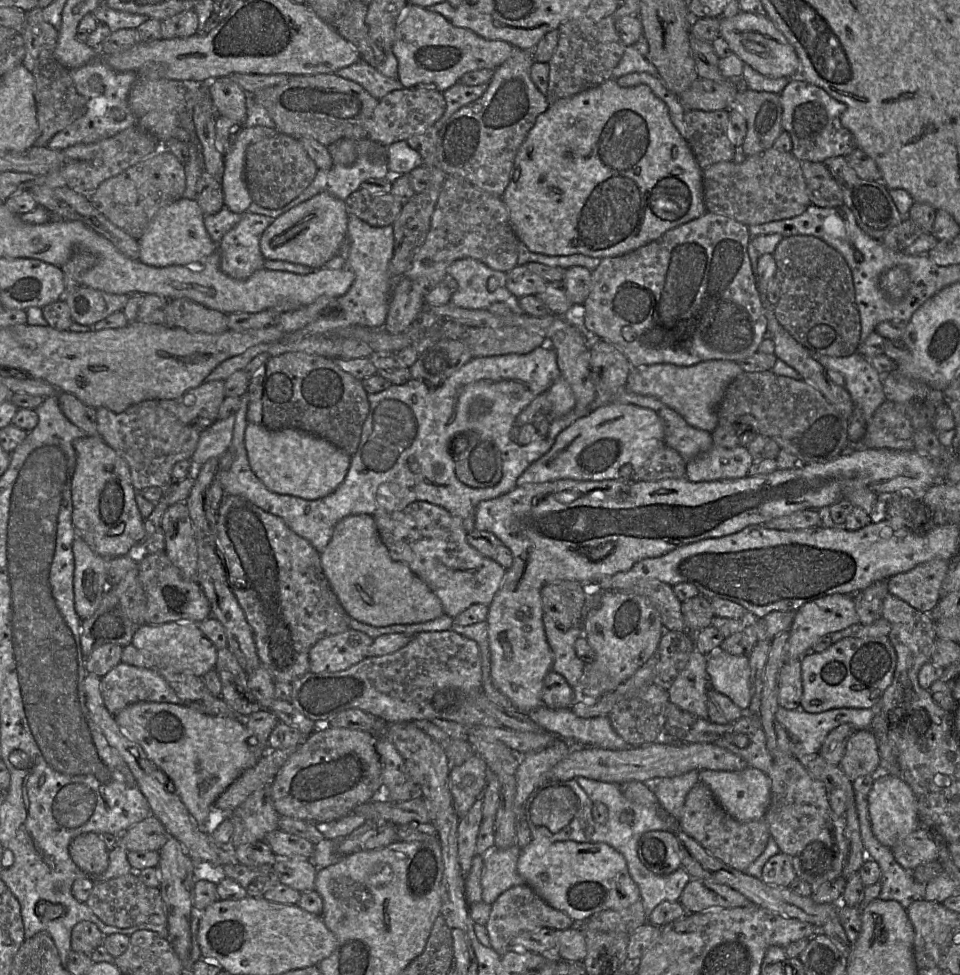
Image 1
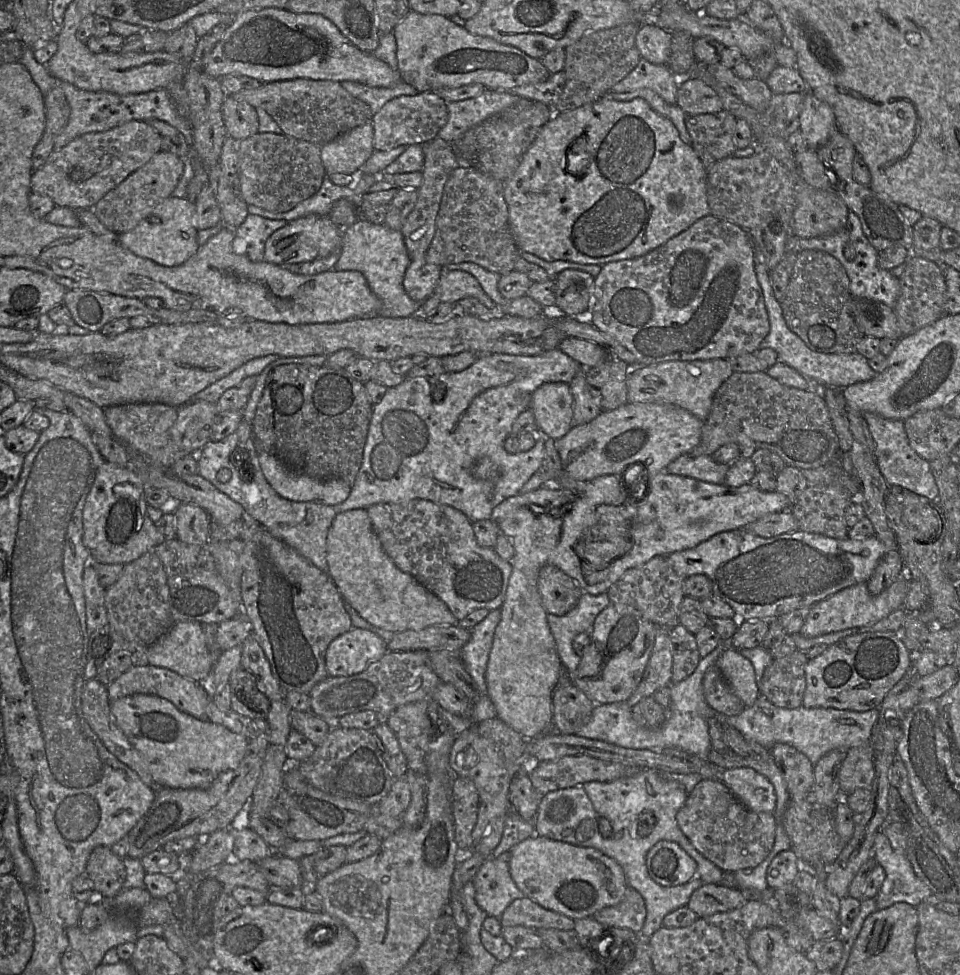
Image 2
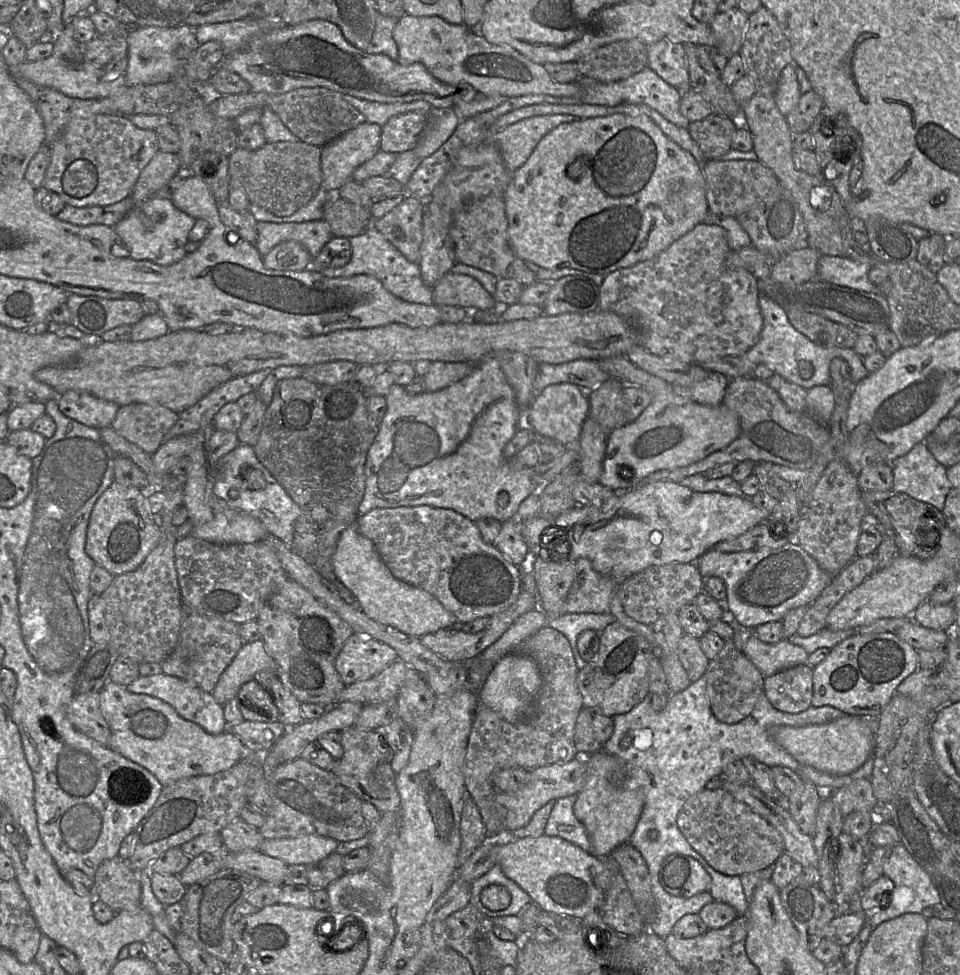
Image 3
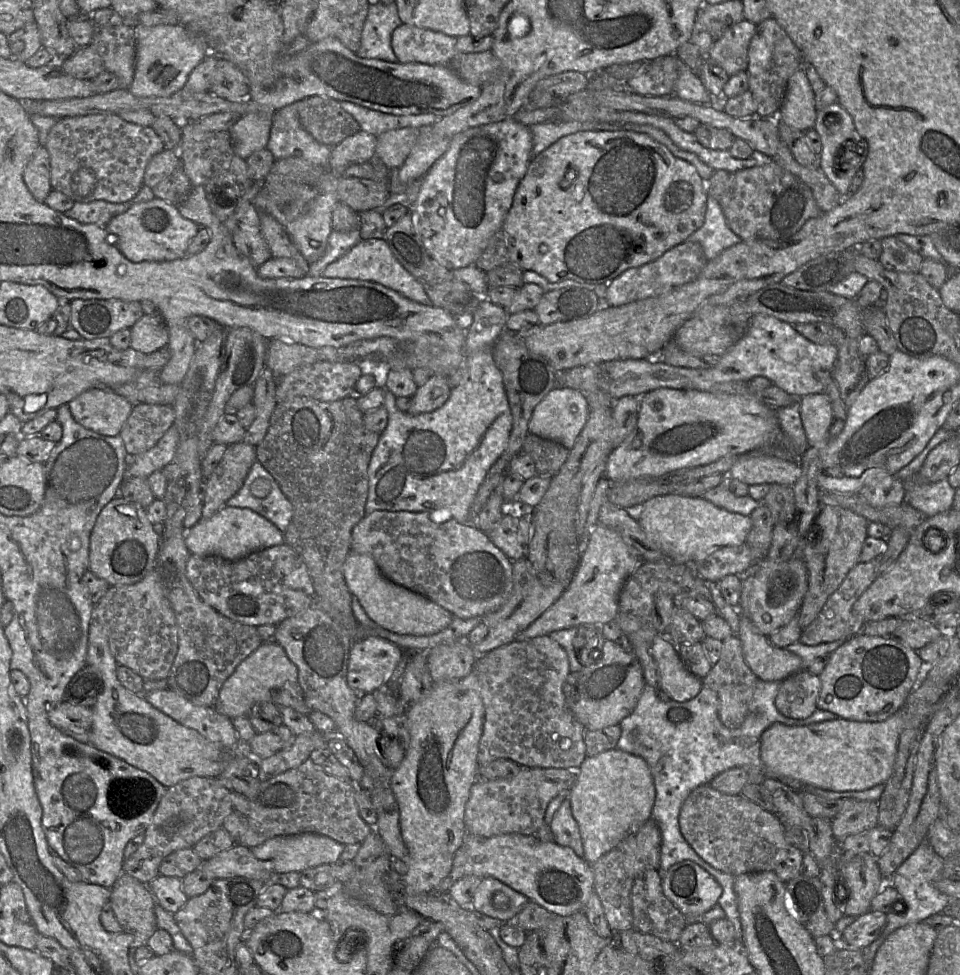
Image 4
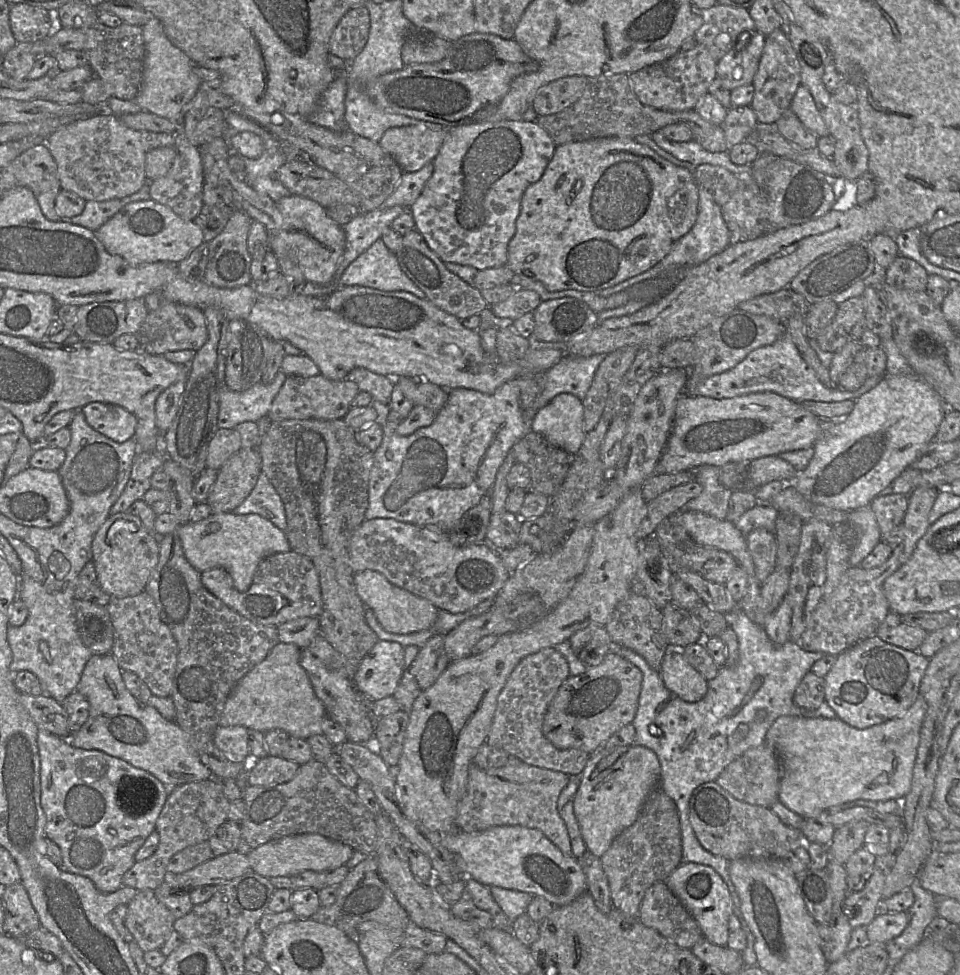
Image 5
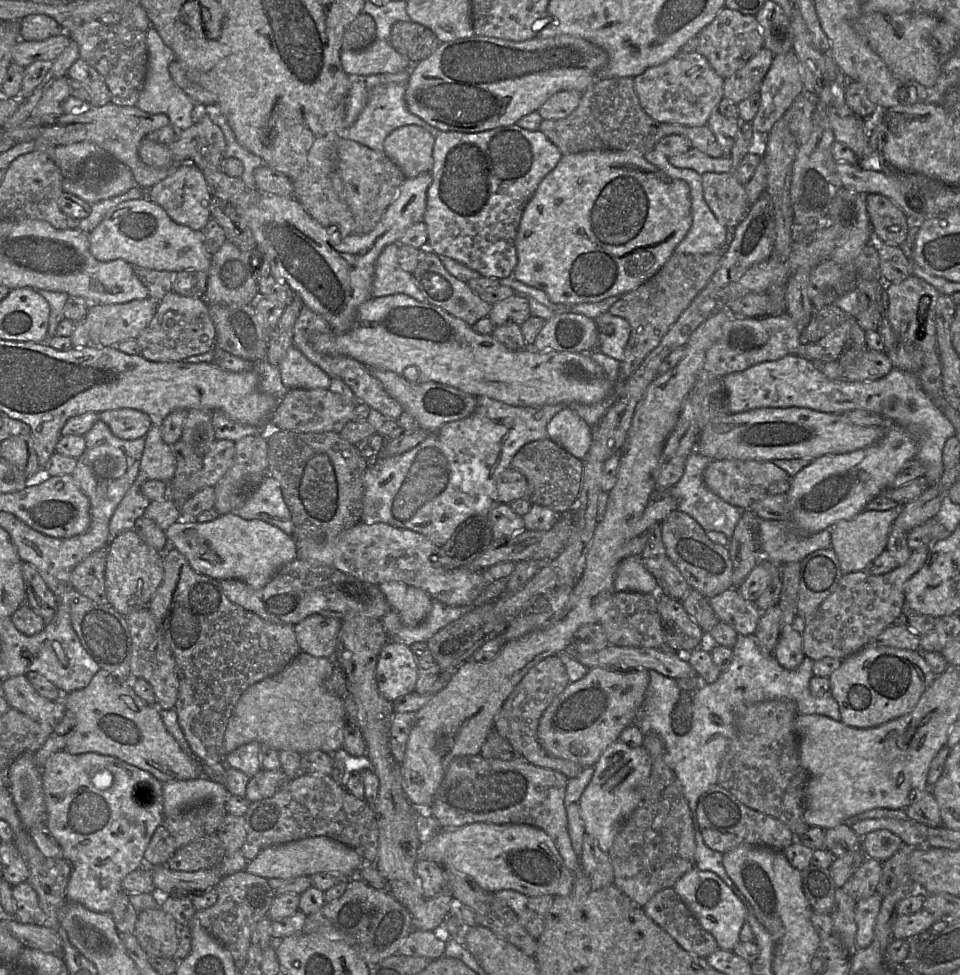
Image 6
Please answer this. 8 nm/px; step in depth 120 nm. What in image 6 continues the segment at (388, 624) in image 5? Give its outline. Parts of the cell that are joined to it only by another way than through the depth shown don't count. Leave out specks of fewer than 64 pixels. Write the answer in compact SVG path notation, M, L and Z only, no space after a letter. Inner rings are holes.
M384 582L379 584L379 588L406 626L419 625L432 609L433 599L419 588L401 582Z

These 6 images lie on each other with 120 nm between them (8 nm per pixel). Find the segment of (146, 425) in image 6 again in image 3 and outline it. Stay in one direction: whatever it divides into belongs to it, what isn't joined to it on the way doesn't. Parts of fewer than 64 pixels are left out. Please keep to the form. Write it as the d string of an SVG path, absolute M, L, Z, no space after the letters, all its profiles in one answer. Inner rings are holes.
M66 391L59 394L60 411L69 418L95 429L110 427L119 405L81 391Z

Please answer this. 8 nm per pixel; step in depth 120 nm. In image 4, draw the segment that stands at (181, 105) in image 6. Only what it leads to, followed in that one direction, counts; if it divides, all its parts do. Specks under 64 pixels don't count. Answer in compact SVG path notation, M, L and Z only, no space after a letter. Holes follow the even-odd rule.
M137 25L135 38L135 73L127 90L136 97L168 97L181 91L192 70L210 54L202 38L181 25Z

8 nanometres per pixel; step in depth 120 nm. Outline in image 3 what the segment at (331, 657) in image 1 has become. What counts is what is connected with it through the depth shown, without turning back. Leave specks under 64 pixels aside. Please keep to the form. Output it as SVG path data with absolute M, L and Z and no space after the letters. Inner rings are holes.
M354 633L336 658L335 667L346 685L368 680L398 657L389 645L366 634Z

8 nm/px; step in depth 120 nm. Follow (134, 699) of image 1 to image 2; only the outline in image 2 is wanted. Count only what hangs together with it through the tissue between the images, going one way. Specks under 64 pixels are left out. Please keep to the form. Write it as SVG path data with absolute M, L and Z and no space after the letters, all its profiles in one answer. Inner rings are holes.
M150 664L145 666L133 665L107 686L107 693L110 702L134 694L155 695L169 700L180 711L202 720L207 719L206 707L212 699L204 684L182 677L172 670L155 667Z

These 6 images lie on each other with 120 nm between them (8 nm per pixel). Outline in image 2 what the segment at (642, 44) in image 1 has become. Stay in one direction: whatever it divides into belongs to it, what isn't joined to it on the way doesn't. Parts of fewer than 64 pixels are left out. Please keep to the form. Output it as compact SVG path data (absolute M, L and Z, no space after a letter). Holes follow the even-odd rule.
M641 57L638 65L624 79L616 83L610 93L631 92L648 88L668 104L677 104L678 84L667 65L653 64Z

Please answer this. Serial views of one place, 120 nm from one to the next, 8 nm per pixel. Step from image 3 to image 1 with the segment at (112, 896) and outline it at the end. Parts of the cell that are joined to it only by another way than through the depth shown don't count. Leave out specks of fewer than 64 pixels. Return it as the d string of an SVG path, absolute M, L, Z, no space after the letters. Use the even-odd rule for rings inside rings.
M87 832L75 837L69 844L69 854L75 864L93 879L109 866L109 850L96 832Z

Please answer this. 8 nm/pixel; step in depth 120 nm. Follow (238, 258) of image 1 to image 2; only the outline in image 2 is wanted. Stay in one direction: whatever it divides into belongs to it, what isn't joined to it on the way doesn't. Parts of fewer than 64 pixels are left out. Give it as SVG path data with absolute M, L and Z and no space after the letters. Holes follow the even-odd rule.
M249 213L244 222L234 230L234 252L245 254L252 262L264 261L267 239L287 223L285 220L271 220Z

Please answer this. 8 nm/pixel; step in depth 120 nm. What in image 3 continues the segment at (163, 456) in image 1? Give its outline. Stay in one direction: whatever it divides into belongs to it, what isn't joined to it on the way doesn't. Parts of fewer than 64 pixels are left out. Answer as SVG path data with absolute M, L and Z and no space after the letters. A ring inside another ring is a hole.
M132 403L119 407L111 426L120 436L152 455L177 420L178 414L164 406Z

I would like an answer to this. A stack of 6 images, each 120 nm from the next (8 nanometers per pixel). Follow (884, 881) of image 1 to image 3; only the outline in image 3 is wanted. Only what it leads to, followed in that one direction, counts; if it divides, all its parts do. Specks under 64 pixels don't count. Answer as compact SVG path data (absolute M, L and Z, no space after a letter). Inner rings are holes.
M899 843L892 847L892 853L884 865L884 875L893 882L894 888L885 907L866 913L867 922L872 931L881 923L899 917L906 913L921 913L930 906L940 903L939 893L930 876L915 861L906 848Z

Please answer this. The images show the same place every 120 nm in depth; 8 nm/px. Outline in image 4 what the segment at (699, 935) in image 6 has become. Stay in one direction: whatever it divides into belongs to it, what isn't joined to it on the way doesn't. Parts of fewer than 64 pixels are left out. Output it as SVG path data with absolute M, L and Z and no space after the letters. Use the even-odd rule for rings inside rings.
M651 869L640 874L632 887L633 928L677 943L689 921L664 895L662 877Z

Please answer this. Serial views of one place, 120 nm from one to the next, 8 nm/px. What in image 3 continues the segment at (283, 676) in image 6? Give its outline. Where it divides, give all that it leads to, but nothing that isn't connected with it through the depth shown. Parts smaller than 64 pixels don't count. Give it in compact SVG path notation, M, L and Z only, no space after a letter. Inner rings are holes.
M263 641L244 643L219 677L212 691L214 699L223 706L237 696L244 683L253 680L255 675L262 670L277 672L277 664L267 654Z

